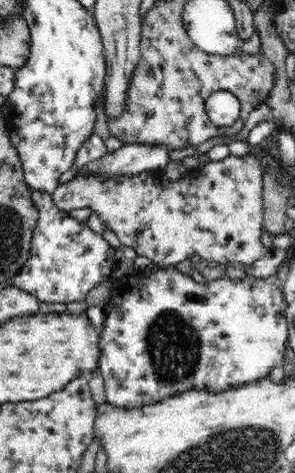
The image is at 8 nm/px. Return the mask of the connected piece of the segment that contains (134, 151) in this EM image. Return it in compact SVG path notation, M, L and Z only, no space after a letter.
M161 142L156 144L127 143L122 148L103 156L103 159L85 165L91 172L101 172L102 176L112 176L112 174L138 174L144 170L154 170L164 168L171 159L172 152L176 148L170 148Z

